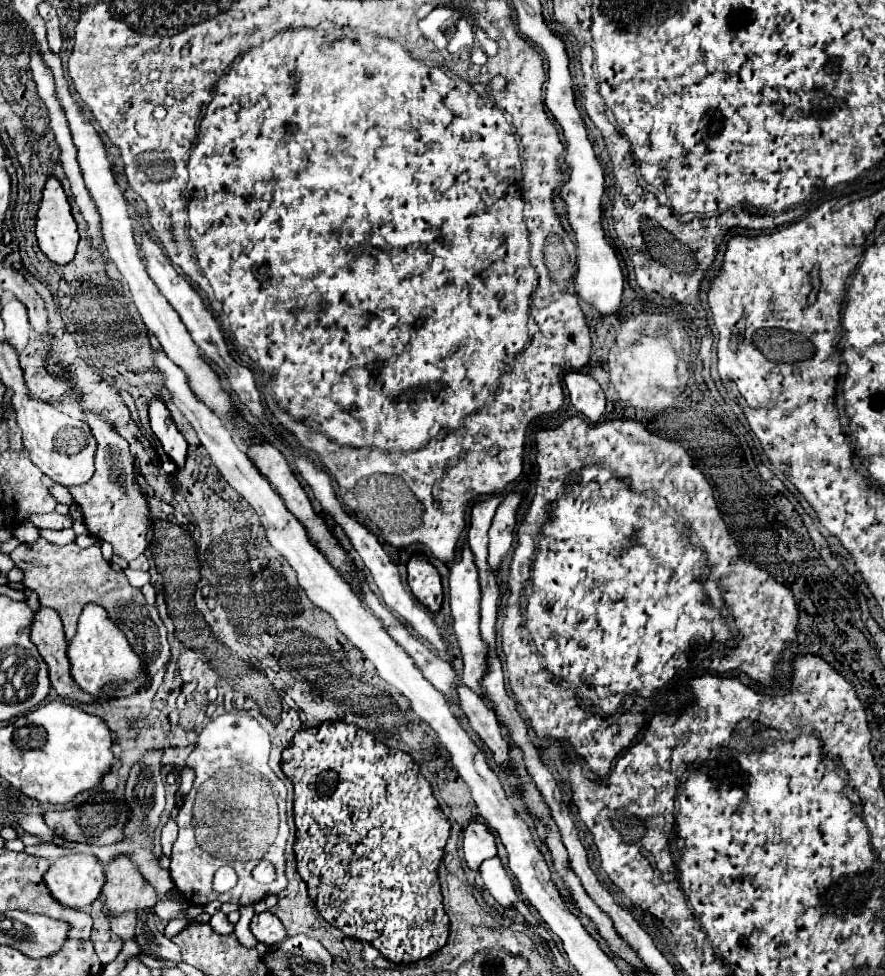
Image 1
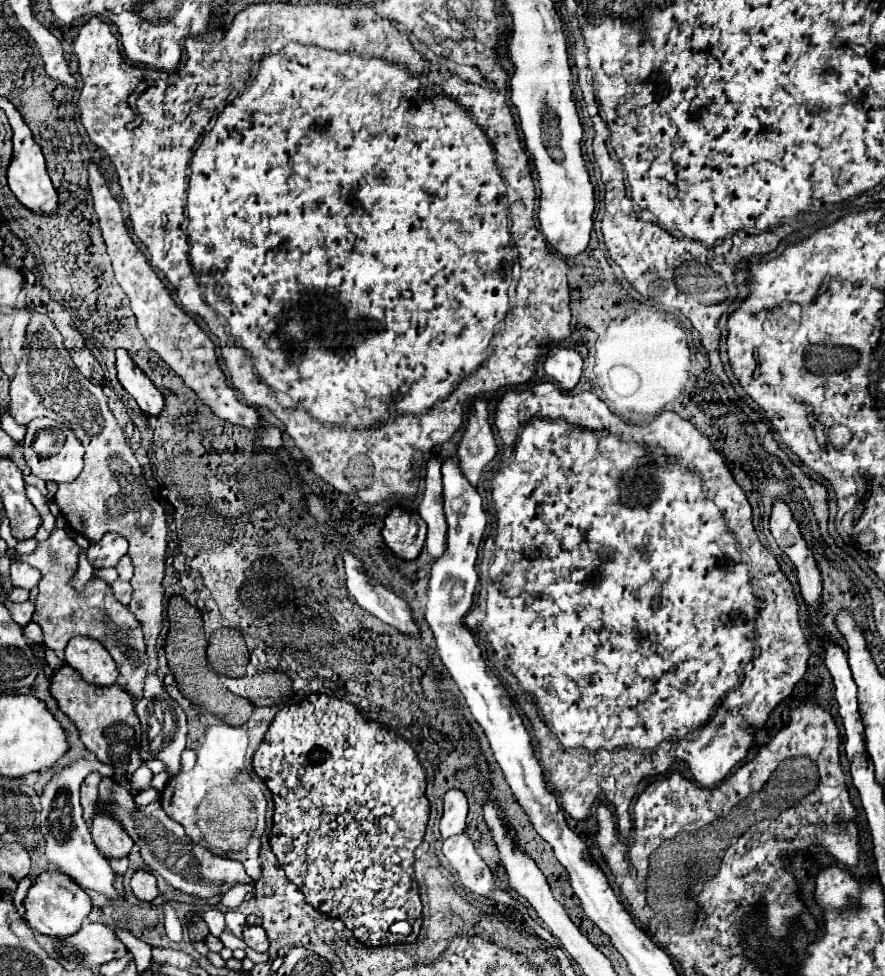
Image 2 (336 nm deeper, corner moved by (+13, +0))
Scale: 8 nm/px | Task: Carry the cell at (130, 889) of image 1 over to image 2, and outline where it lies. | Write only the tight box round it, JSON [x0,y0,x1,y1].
[90,813,134,859]

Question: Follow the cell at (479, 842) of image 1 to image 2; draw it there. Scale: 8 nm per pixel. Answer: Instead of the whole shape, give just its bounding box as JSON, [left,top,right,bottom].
[440,789,468,839]

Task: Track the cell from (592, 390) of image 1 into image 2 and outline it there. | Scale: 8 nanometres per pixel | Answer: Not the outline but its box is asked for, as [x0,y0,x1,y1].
[544,347,582,391]

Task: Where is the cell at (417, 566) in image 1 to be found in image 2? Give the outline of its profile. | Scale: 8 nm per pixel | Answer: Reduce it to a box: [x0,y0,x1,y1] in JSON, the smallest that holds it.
[384,509,426,561]

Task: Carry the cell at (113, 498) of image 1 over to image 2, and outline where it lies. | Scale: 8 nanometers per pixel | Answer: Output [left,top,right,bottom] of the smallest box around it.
[10,309,168,663]

